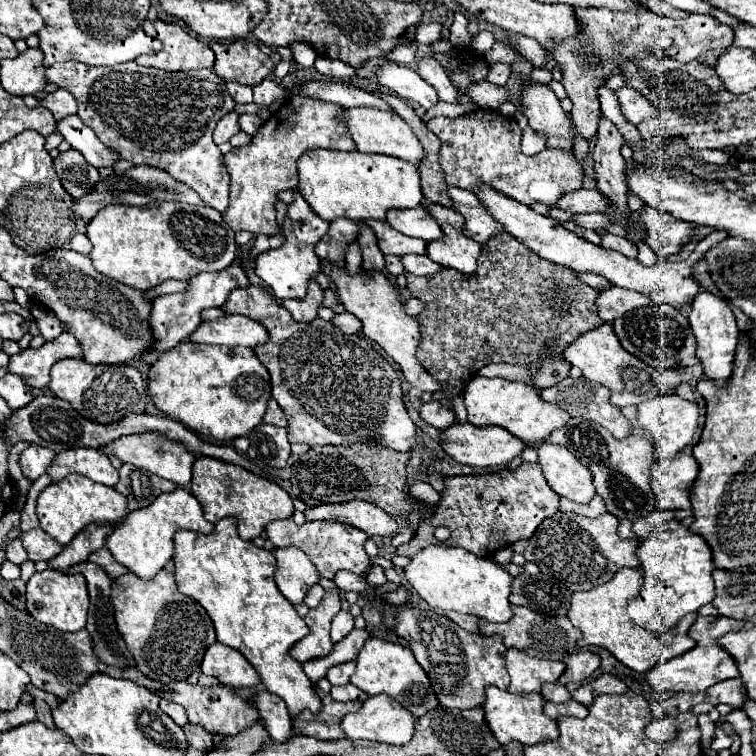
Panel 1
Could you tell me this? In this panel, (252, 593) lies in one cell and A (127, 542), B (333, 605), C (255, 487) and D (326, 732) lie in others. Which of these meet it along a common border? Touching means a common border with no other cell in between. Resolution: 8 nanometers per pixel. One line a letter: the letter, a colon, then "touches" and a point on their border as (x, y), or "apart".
A: touches (188, 530)
B: touches (298, 641)
C: touches (236, 527)
D: touches (309, 710)

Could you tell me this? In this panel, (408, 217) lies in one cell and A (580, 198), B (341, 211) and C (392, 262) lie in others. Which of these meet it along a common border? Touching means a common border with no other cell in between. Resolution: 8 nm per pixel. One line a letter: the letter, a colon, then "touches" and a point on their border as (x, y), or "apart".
A: apart
B: touches (401, 208)
C: apart

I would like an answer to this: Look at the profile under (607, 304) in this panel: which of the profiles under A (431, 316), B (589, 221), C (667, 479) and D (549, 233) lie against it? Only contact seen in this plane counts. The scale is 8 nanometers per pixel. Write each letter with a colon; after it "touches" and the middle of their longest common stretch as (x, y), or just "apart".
A: touches (597, 310)
B: apart
C: apart
D: touches (634, 290)

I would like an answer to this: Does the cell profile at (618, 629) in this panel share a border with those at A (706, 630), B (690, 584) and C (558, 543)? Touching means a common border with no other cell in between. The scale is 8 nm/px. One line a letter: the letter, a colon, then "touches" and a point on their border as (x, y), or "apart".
A: touches (682, 653)
B: touches (640, 625)
C: touches (606, 581)

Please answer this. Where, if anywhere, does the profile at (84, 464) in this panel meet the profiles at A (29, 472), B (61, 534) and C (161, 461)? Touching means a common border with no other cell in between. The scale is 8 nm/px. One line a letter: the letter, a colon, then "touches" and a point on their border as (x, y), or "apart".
A: touches (51, 462)
B: touches (87, 477)
C: touches (102, 453)

